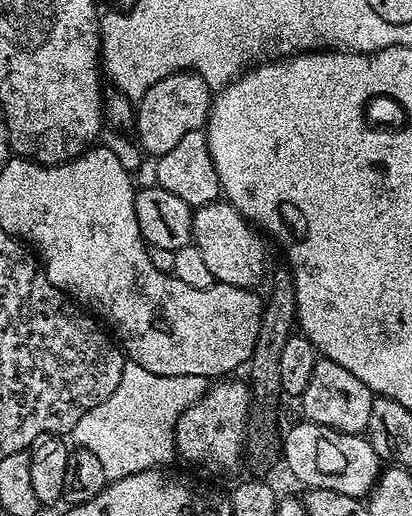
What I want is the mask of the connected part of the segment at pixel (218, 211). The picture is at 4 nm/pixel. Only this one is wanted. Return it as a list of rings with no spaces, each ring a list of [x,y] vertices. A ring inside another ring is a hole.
[[[228,201],[208,203],[194,210],[192,246],[203,253],[211,277],[218,283],[256,288],[256,283],[265,275],[264,242],[266,240],[259,234],[258,228],[244,219]]]

